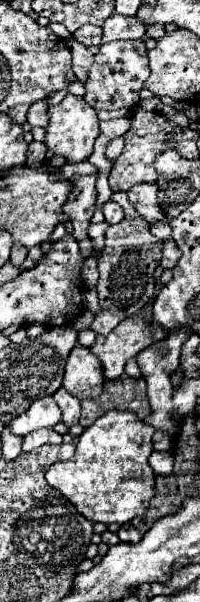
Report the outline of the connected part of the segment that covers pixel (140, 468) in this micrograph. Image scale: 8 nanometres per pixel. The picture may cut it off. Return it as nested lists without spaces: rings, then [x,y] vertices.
[[[109,410],[77,440],[77,450],[71,460],[55,462],[45,472],[49,486],[57,488],[87,520],[103,524],[127,524],[135,516],[143,516],[153,498],[155,474],[147,464],[153,438],[153,428],[143,424],[135,414]]]

